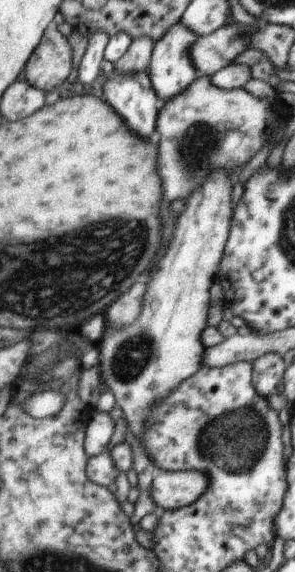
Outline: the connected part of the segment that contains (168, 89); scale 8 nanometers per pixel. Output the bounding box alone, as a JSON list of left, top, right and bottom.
[149,21,201,104]

